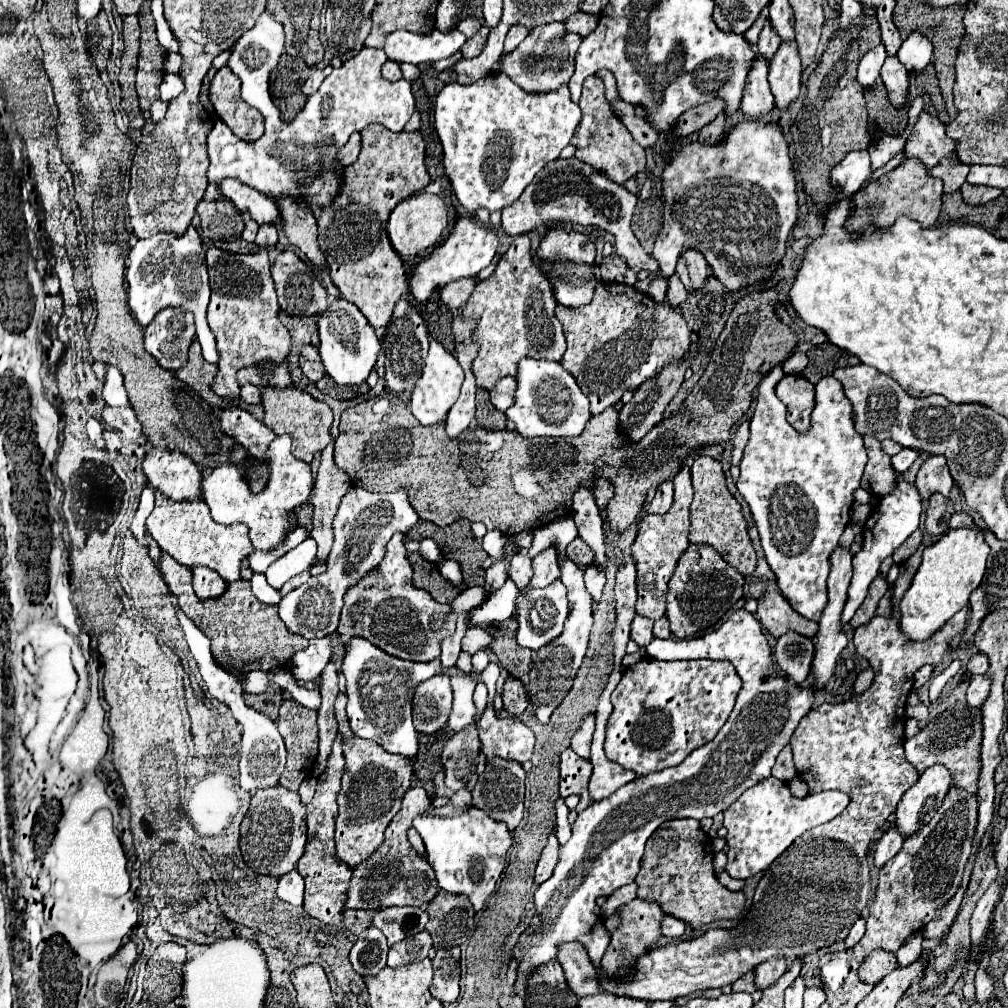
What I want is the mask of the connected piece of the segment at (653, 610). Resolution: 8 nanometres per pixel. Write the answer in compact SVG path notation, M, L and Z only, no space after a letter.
M684 464L674 476L674 504L668 514L646 514L640 520L640 530L636 542L632 544L632 556L638 566L638 600L636 614L658 620L666 614L666 592L668 582L674 574L678 558L688 548L688 528L690 528L690 504L692 504L692 482L690 468Z

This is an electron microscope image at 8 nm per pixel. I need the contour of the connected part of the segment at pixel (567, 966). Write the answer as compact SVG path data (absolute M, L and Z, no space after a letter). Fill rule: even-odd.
M564 942L558 948L558 962L562 964L568 988L576 996L588 996L602 992L598 984L598 970L590 962L586 948L580 942Z

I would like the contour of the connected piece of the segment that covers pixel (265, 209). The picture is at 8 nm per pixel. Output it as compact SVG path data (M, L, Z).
M222 180L218 184L218 188L228 200L234 202L234 206L242 214L256 220L258 224L280 222L280 212L278 212L276 202L272 198L264 196L262 192L256 192L254 188L240 184L240 180Z

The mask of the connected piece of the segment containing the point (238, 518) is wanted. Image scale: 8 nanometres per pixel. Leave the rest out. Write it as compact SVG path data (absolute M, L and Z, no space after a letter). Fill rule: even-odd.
M276 438L268 448L268 466L270 466L270 482L260 494L252 494L248 488L248 482L244 480L244 474L238 466L226 464L212 474L208 474L202 480L202 500L210 508L210 514L220 524L234 524L242 522L250 528L250 540L256 550L272 550L280 544L284 544L288 534L288 512L302 506L314 486L314 480L310 476L310 466L290 452L290 438Z

